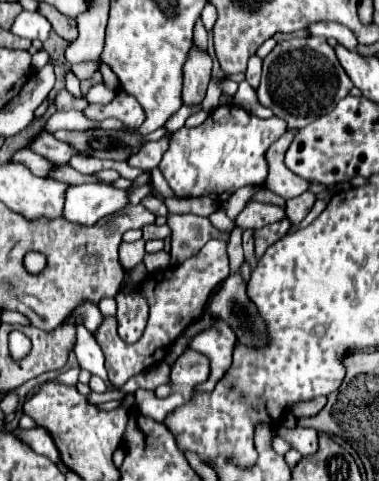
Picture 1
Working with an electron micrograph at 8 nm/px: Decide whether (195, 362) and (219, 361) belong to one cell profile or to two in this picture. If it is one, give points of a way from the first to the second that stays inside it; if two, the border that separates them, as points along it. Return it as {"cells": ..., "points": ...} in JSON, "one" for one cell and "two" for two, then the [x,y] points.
{"cells":"two","points":[[188,349],[205,355],[210,364],[209,380],[198,385],[194,391]]}

